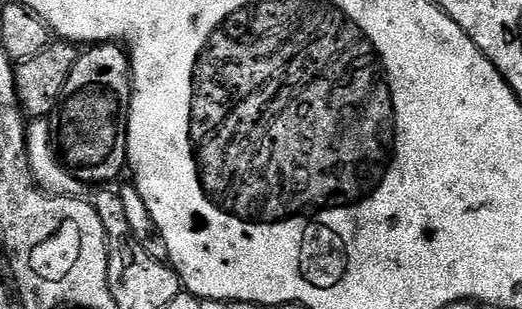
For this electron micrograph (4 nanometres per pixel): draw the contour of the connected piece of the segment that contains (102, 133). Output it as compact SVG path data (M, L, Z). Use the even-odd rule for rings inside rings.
M98 43L78 54L67 85L63 85L51 130L57 158L81 183L109 185L121 170L126 170L132 100L133 64L122 44Z

